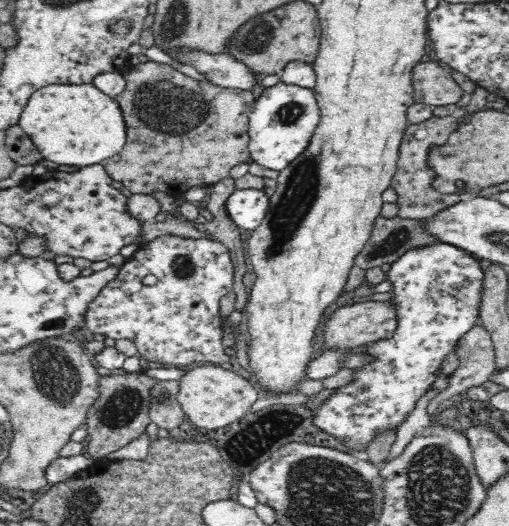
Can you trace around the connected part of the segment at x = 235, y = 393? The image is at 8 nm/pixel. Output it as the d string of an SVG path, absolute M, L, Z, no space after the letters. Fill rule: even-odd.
M206 364L188 371L179 381L177 400L192 425L204 430L218 430L222 426L230 426L232 422L250 412L252 404L260 395L252 380L245 380L231 370Z

